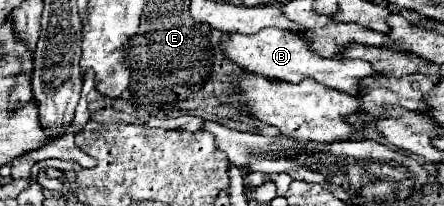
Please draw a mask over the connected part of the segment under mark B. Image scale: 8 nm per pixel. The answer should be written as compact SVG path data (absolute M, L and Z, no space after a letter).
M263 29L255 35L225 35L221 41L221 49L223 49L223 55L229 61L233 61L237 67L241 67L243 71L251 71L251 73L271 77L271 79L283 79L289 83L299 83L311 77L329 89L343 91L349 95L359 93L359 81L363 77L377 75L371 63L363 59L351 59L351 61L349 59L345 61L323 59L307 47L305 39L299 39L299 35L291 31L283 31L283 29Z

